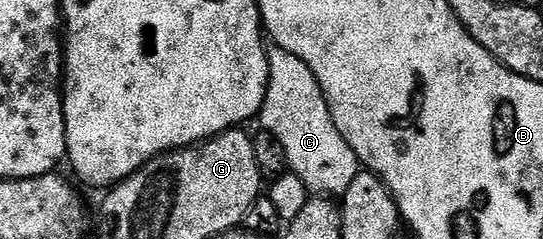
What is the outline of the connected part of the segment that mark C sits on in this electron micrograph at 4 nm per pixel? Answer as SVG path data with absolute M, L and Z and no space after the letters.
M272 44L267 47L268 52L268 87L266 88L266 100L258 115L259 125L269 130L282 144L286 152L288 170L306 184L309 195L312 196L343 196L346 188L354 184L354 176L362 172L358 156L354 156L354 148L346 144L342 132L338 132L338 124L330 116L330 108L326 104L326 96L310 68L298 60L298 56L290 56L282 47Z

